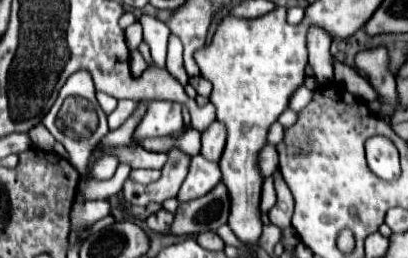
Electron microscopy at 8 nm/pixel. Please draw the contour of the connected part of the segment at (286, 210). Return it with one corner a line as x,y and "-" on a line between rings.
275,171
275,189
277,189
277,203
273,205
273,209
269,211
269,219
271,223
275,223
279,229
285,229
291,225
291,215
293,215
293,195
287,187
287,183
283,181
281,173

